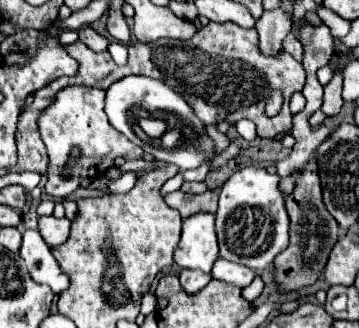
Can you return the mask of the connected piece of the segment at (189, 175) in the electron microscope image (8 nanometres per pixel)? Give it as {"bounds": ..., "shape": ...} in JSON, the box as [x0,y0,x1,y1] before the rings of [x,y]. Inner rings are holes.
{"bounds":[179,163,210,182],"shape":[[[204,163],[197,169],[179,171],[179,174],[183,176],[185,181],[203,182],[209,170],[210,170],[209,165],[207,163]]]}

